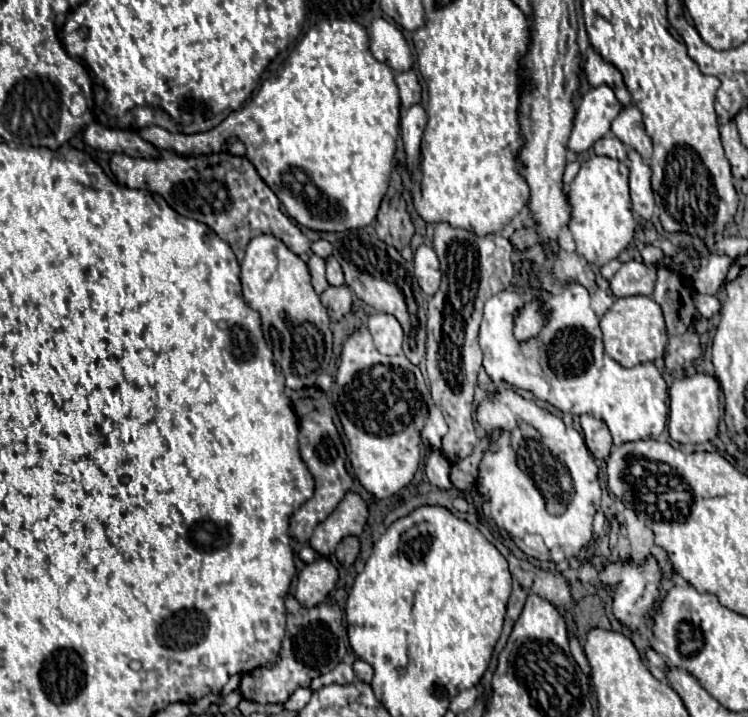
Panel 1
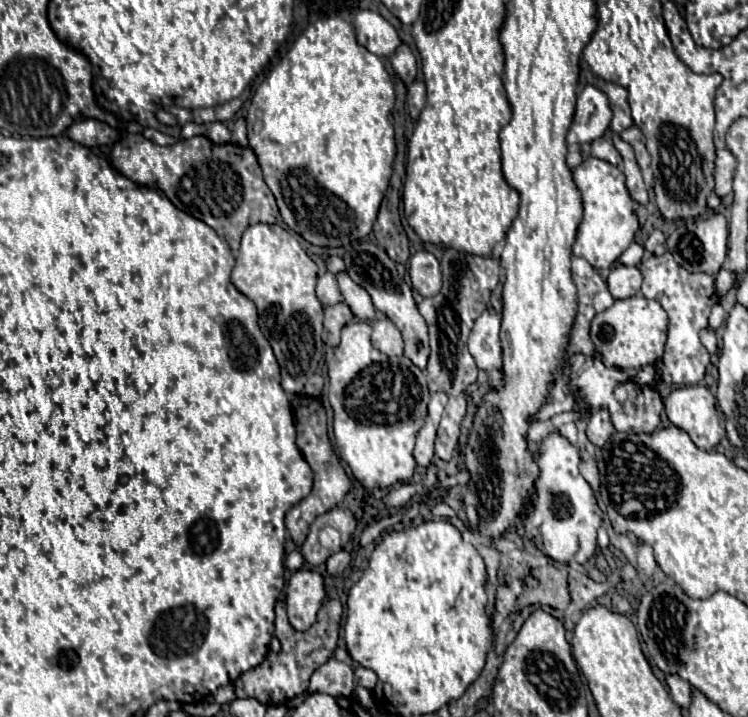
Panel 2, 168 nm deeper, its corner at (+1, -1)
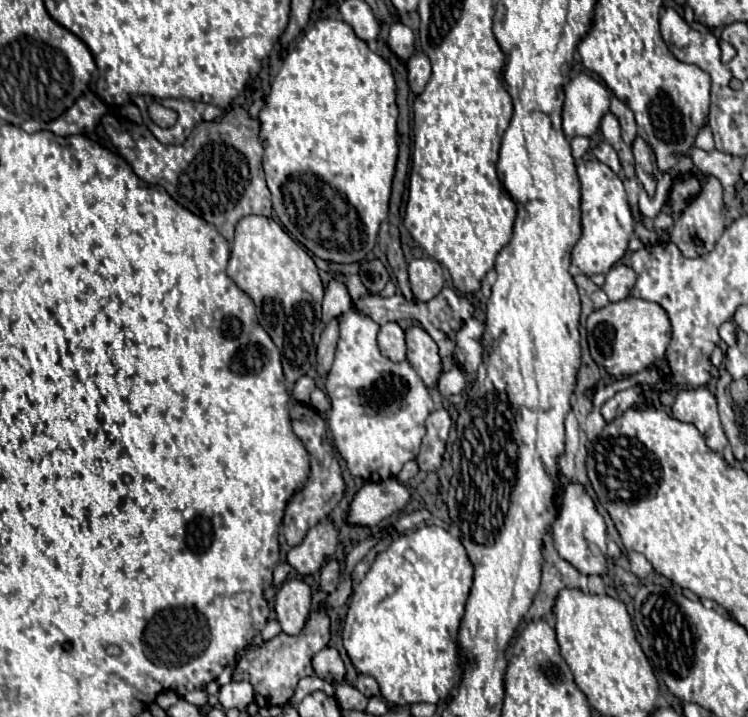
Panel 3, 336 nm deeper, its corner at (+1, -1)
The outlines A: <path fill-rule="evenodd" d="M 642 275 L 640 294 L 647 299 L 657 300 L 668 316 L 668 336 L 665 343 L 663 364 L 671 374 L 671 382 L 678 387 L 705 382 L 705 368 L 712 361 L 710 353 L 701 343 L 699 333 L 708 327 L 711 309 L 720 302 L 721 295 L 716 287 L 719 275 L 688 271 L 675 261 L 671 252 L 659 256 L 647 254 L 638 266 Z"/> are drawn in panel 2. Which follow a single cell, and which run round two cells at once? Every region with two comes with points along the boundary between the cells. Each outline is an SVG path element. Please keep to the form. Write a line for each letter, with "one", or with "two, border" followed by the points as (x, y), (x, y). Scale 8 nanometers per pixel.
A: one

